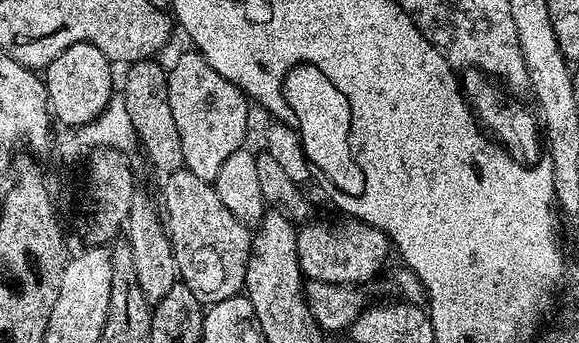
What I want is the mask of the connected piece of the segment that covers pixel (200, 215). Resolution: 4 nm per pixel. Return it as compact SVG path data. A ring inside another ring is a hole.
M184 167L166 174L162 181L161 209L165 214L167 233L171 236L179 281L187 285L189 291L193 291L193 295L197 295L197 299L207 307L240 296L247 284L252 230L241 223L241 219L237 219L225 203L221 203L221 195L214 184L197 179L193 171Z

